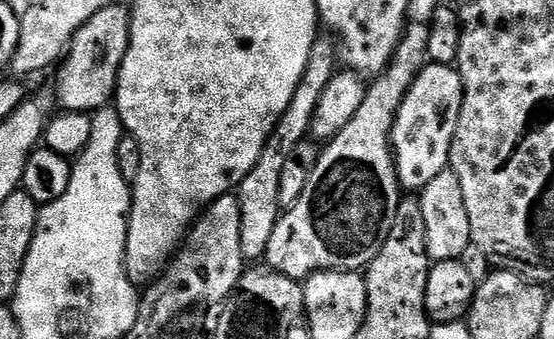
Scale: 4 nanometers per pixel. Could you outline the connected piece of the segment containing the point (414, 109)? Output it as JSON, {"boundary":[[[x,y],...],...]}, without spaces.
{"boundary":[[[428,62],[415,78],[391,130],[391,149],[395,157],[395,172],[404,192],[419,193],[441,172],[448,170],[451,161],[453,133],[461,117],[463,86],[458,70],[440,63]]]}

